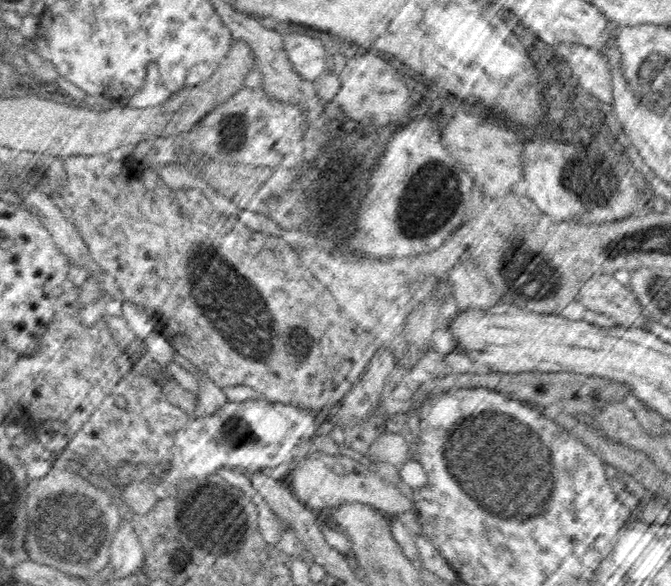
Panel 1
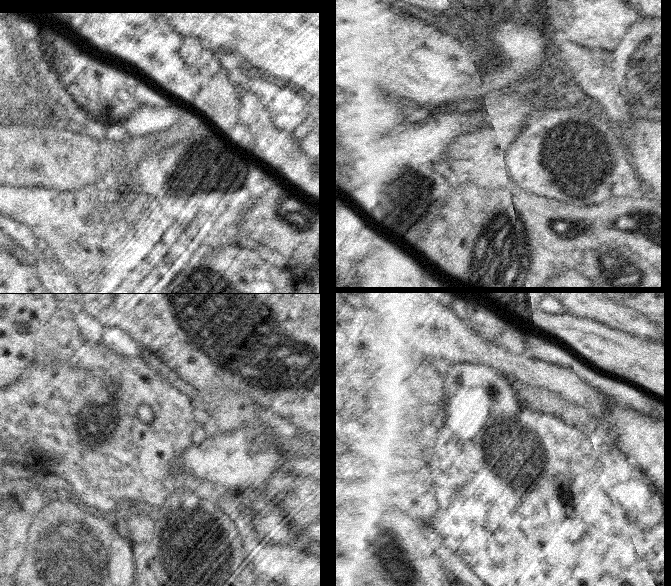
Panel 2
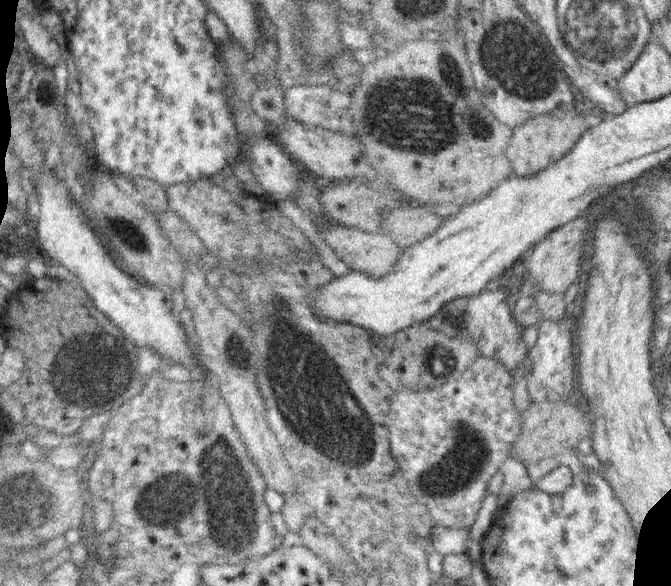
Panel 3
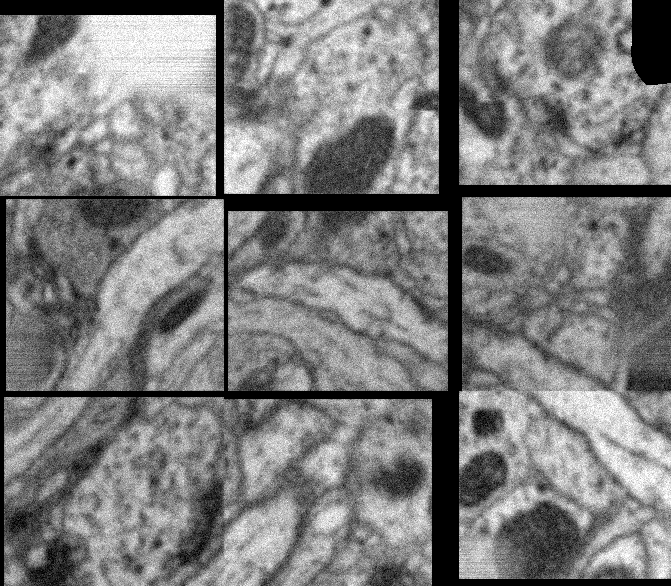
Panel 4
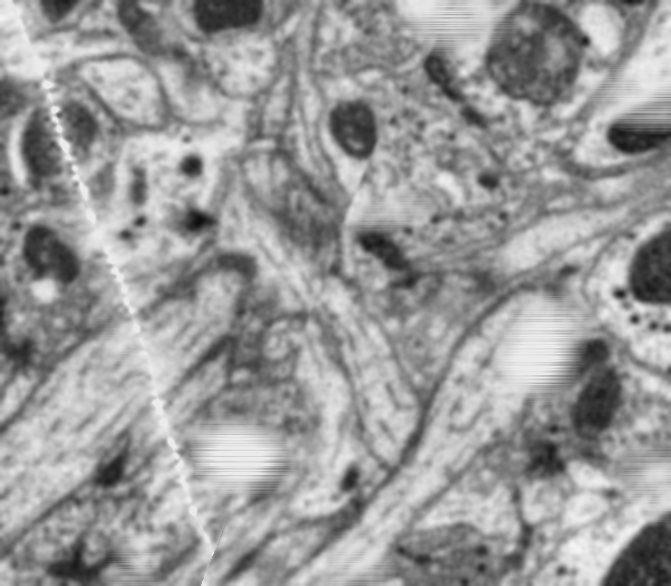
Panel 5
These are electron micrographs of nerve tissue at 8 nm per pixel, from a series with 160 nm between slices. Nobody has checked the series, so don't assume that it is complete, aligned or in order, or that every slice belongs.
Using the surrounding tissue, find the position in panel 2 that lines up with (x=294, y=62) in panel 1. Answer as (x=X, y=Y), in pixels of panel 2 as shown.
(x=267, y=120)

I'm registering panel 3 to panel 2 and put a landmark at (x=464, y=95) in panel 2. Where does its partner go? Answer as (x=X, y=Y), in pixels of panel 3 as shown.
(x=594, y=189)

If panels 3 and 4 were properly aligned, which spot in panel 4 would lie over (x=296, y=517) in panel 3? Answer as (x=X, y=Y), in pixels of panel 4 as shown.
(x=287, y=49)

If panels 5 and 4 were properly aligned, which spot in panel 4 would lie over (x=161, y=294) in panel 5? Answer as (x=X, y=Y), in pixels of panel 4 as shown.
(x=347, y=484)

